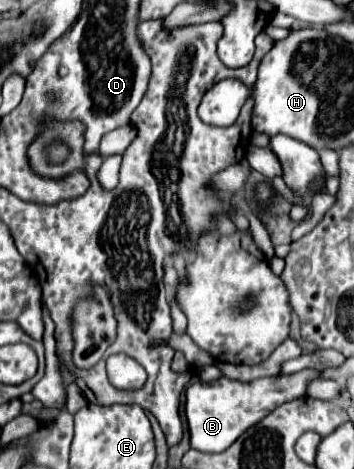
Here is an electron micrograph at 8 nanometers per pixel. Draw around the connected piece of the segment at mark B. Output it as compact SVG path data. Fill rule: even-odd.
M303 369L299 373L261 377L249 383L233 381L227 377L219 377L209 383L193 381L185 391L185 415L191 431L191 447L209 453L225 451L241 433L267 417L275 407L307 395L307 385L317 377L317 369Z

